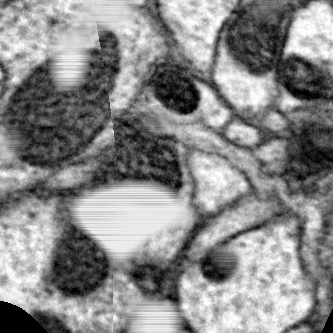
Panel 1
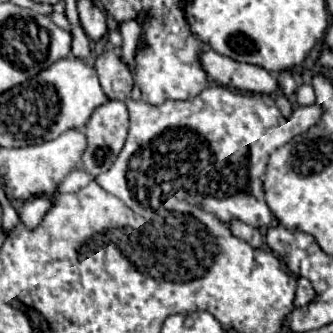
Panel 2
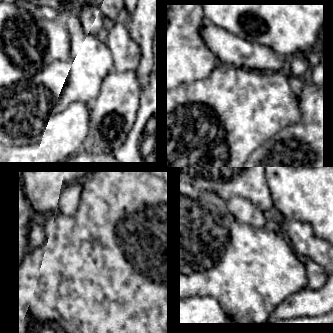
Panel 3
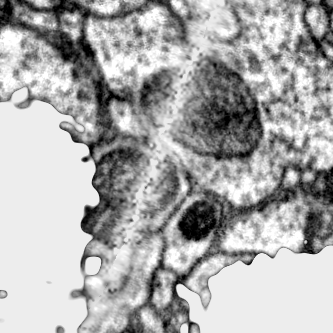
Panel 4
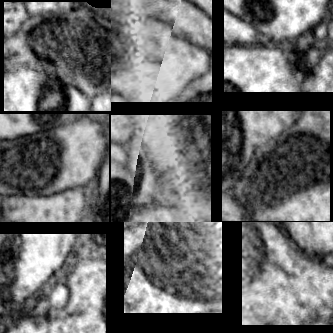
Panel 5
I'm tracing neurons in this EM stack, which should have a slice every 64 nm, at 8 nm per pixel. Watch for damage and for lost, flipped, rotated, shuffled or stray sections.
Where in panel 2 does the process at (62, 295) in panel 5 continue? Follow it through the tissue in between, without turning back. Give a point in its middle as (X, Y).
(34, 211)

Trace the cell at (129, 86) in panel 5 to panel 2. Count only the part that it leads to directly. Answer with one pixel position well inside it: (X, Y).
(93, 19)

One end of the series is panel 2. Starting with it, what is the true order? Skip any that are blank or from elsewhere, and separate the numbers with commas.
2, 3, 4, 1, 5

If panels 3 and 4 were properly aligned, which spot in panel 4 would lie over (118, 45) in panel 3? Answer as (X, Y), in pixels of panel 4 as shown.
(162, 295)

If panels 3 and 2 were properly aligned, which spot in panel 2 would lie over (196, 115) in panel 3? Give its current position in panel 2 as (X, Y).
(184, 134)

